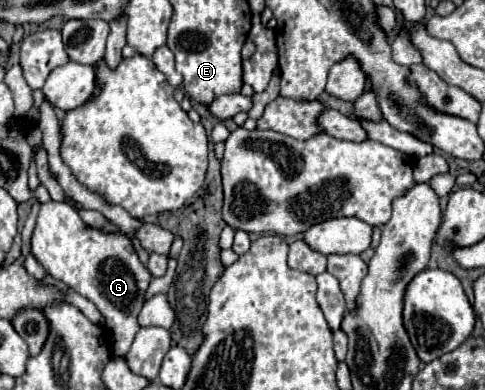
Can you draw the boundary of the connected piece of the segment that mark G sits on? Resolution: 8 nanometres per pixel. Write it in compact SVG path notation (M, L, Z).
M48 201L40 205L36 229L32 233L32 255L42 261L42 267L54 279L66 283L96 305L106 319L112 353L124 357L140 329L136 317L144 305L144 293L152 279L146 265L140 263L130 239L122 233L102 233L86 227L70 205Z

